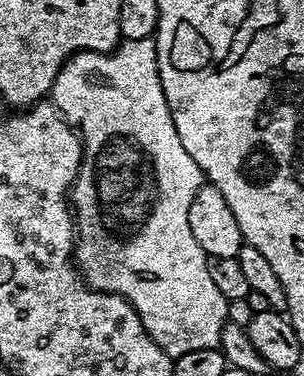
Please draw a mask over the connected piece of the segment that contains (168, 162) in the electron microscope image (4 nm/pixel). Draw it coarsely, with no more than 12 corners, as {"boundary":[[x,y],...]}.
{"boundary":[[153,38],[77,51],[75,262],[170,358],[230,301],[191,236],[203,184]]}

